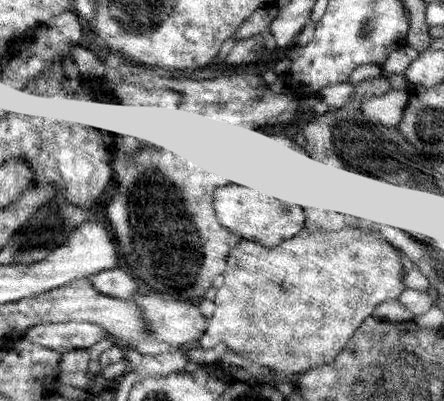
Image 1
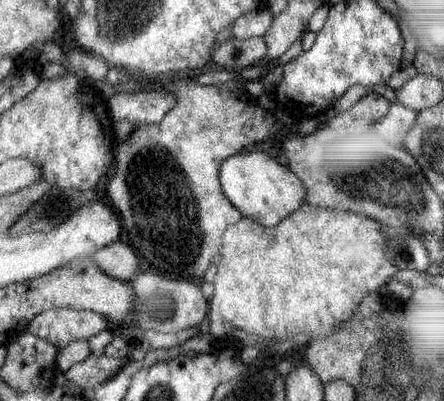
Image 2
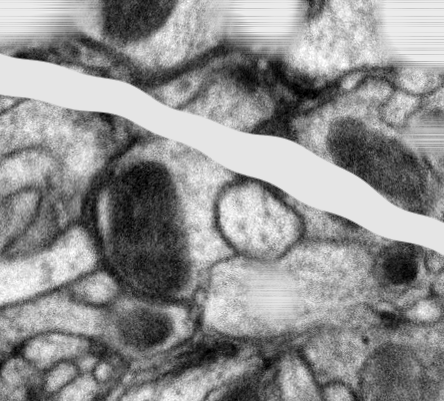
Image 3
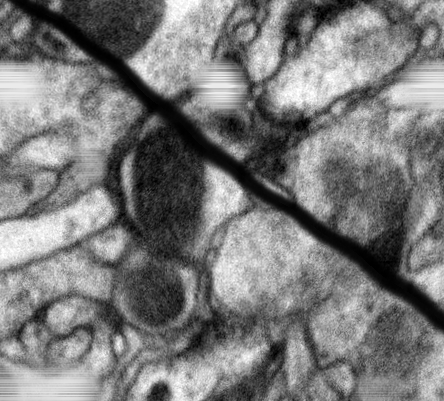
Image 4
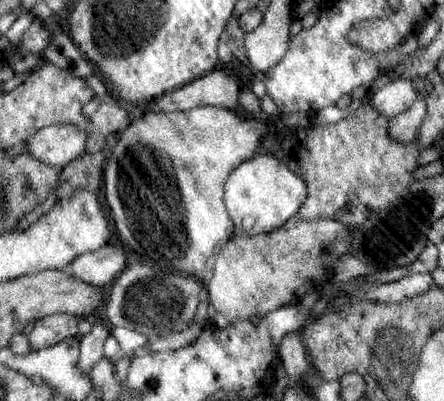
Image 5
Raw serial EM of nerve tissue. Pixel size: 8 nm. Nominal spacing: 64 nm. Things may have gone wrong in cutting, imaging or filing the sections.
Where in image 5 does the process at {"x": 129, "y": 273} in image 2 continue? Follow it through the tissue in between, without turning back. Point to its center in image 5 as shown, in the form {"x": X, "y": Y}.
{"x": 102, "y": 268}

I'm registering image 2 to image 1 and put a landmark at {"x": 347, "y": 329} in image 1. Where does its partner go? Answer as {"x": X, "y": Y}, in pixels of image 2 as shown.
{"x": 353, "y": 307}

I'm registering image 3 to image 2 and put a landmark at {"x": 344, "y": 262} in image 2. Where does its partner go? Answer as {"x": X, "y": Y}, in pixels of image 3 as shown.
{"x": 346, "y": 284}

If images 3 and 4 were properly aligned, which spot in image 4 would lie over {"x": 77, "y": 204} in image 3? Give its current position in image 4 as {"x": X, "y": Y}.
{"x": 99, "y": 171}

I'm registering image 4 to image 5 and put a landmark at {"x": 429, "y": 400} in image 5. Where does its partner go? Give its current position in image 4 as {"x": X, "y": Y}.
{"x": 427, "y": 386}

